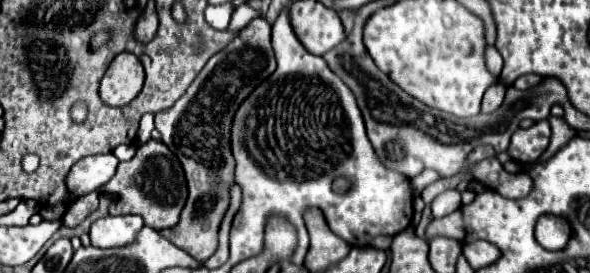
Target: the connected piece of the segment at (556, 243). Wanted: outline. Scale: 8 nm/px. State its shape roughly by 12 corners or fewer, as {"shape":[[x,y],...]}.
{"shape":[[539,217],[537,241],[549,251],[565,249],[571,225],[561,217]]}

